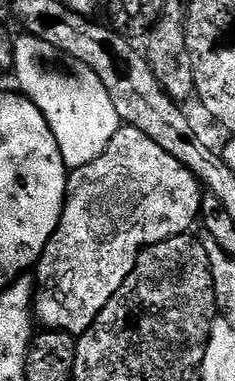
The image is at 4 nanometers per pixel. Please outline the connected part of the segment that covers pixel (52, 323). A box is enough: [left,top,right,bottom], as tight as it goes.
[34,138,202,334]

